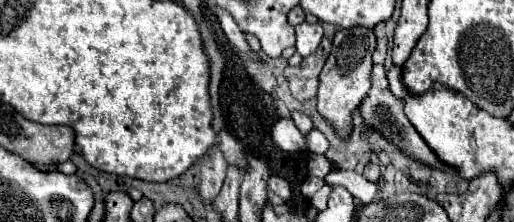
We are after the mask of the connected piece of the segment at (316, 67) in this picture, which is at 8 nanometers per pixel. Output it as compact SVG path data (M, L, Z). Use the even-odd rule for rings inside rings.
M322 39L320 47L302 59L302 63L298 67L286 67L284 69L284 77L290 83L290 91L298 101L306 101L310 97L316 95L318 89L318 75L326 63L326 57L330 53L330 39Z

